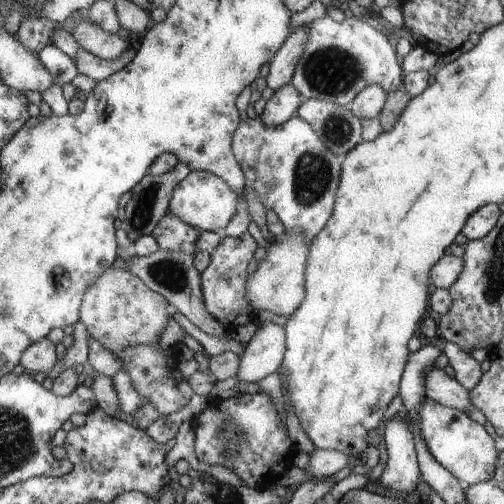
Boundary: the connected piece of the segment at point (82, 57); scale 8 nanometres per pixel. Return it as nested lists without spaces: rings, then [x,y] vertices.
[[[80,47],[73,57],[73,62],[79,74],[86,75],[98,82],[125,68],[135,58],[135,52],[135,49],[132,48],[120,56],[120,59],[108,61],[100,59]]]

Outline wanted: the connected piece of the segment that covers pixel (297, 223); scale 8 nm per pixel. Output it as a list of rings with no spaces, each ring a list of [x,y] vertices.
[[[296,114],[287,123],[276,127],[266,124],[260,116],[248,118],[235,132],[234,154],[246,174],[247,184],[256,190],[264,207],[273,210],[280,218],[286,227],[285,234],[304,233],[307,240],[315,239],[334,214],[344,156],[336,155],[324,141],[307,121]]]

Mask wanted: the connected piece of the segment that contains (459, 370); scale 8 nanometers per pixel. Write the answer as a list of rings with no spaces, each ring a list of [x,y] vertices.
[[[446,342],[442,352],[454,369],[455,380],[466,390],[473,390],[480,382],[483,374],[481,365],[455,343]]]

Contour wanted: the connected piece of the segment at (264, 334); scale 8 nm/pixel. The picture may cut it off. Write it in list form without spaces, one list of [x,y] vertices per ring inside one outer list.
[[[262,323],[252,336],[252,340],[245,344],[246,350],[240,357],[239,370],[236,379],[241,382],[256,383],[271,373],[278,372],[285,353],[287,352],[286,329],[273,323]]]

